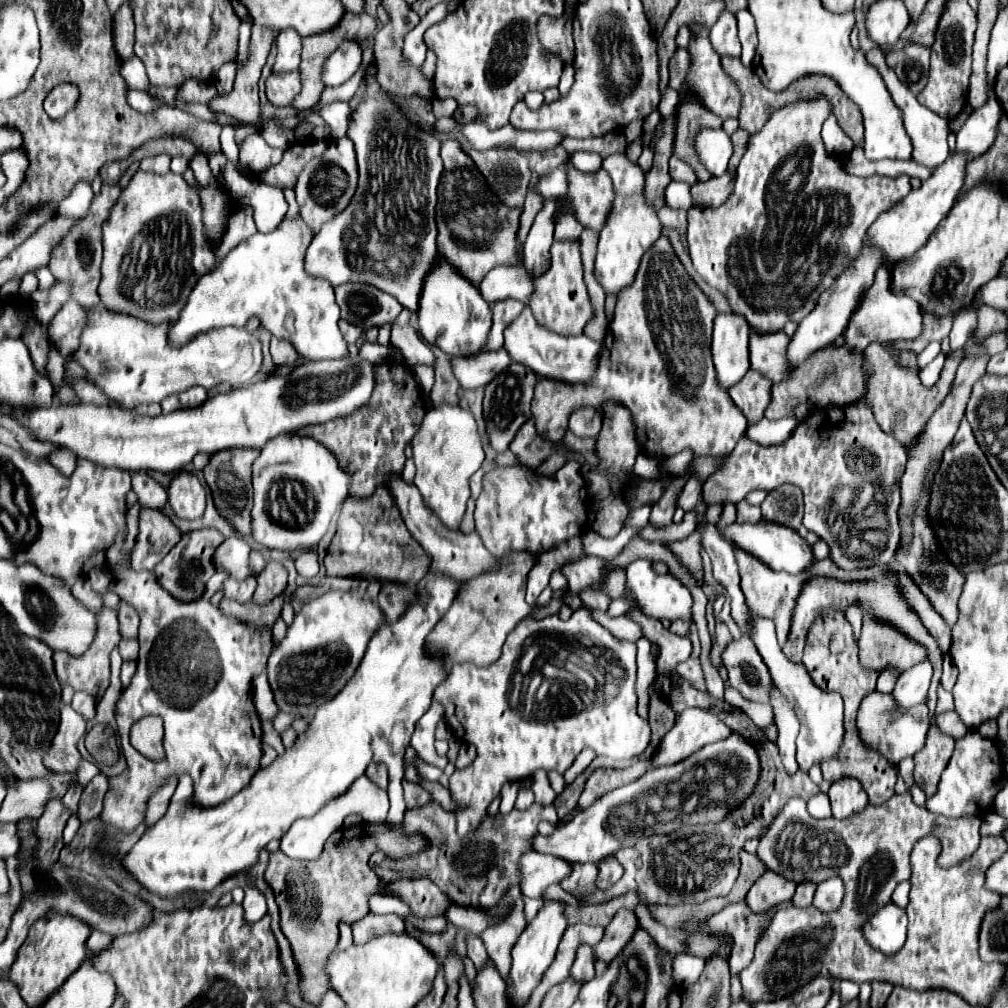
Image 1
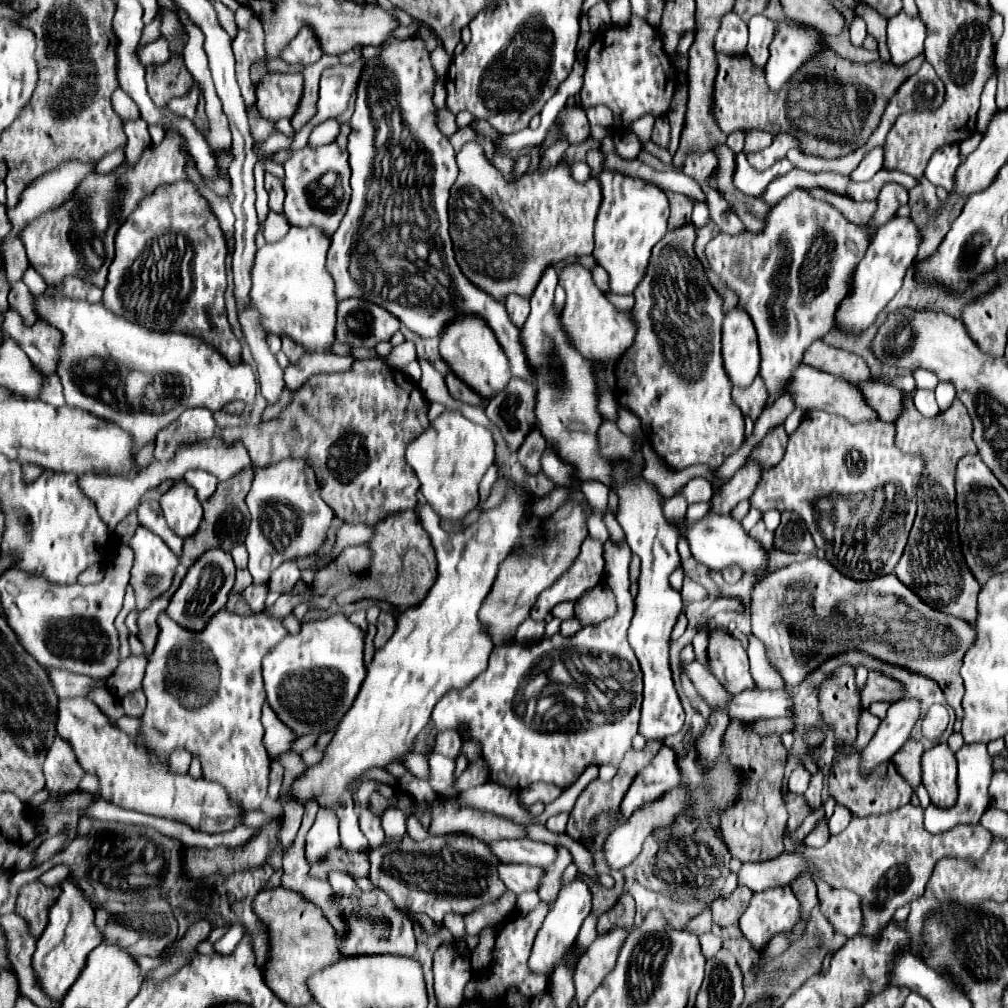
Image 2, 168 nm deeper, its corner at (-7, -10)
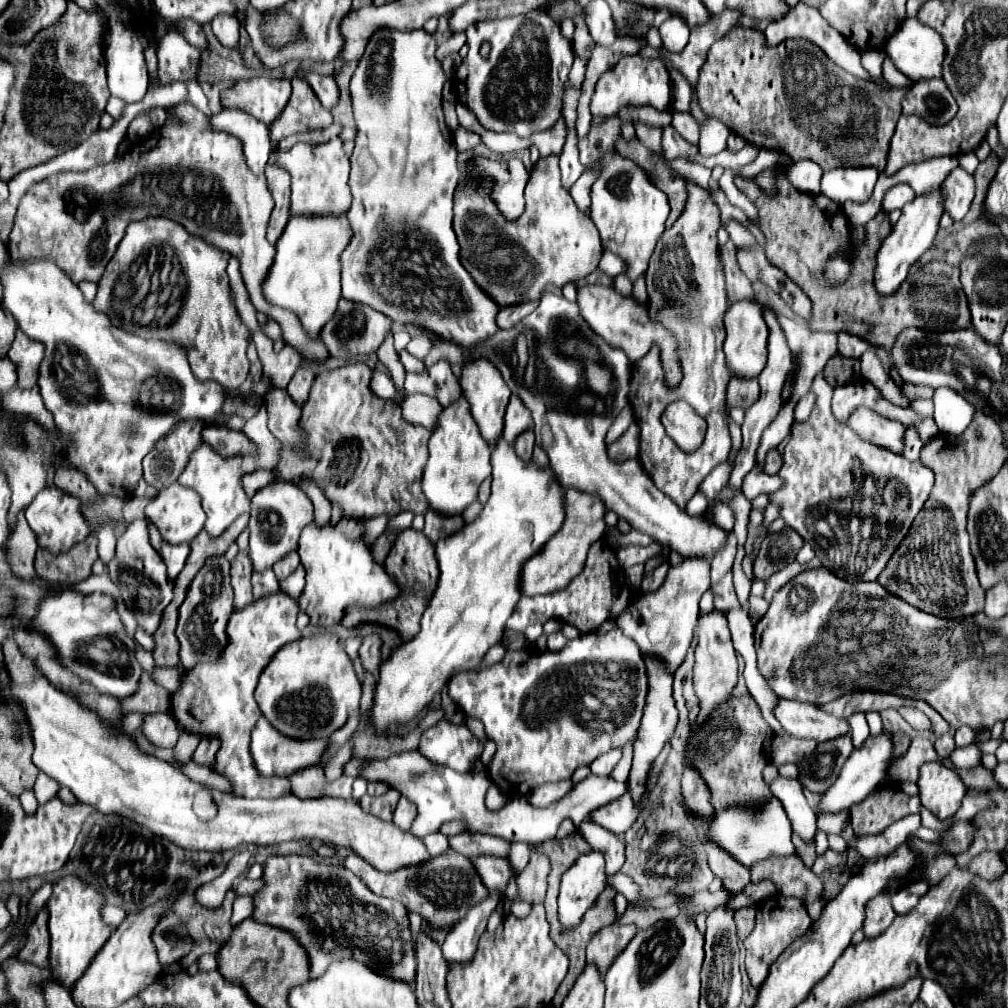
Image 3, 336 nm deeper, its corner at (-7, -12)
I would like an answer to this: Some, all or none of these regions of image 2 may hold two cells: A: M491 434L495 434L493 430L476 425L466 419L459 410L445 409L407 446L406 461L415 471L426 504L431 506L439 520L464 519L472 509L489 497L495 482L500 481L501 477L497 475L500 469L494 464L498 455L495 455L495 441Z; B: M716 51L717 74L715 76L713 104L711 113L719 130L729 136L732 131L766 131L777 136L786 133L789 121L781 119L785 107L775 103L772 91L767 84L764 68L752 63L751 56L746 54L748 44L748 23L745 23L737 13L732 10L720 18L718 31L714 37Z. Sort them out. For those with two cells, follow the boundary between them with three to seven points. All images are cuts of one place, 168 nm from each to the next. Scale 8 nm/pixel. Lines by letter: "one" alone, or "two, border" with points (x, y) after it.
A: two, border (494, 464), (478, 482), (477, 490), (480, 501)
B: two, border (716, 52), (731, 54), (745, 54)

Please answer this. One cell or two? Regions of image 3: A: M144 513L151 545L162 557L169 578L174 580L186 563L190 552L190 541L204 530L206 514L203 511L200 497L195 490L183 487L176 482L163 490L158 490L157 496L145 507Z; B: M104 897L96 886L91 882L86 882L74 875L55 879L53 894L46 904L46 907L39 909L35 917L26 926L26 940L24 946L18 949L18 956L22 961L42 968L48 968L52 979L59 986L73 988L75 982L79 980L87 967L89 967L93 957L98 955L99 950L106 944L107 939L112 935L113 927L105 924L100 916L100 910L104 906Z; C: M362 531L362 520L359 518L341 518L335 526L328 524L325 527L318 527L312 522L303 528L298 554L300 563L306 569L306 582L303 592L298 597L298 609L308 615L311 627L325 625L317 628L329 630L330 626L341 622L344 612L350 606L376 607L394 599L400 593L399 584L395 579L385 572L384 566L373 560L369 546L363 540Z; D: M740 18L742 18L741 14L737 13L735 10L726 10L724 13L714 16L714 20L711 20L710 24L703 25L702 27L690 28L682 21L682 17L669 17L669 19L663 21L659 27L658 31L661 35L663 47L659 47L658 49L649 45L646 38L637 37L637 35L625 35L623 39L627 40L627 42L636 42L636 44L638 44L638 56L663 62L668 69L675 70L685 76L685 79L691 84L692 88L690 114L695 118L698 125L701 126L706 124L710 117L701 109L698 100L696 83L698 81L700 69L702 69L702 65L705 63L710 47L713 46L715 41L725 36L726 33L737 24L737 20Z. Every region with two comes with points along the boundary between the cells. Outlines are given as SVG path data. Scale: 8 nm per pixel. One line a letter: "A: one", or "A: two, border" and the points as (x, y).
A: two, border (146, 518), (168, 542), (172, 544), (187, 542), (189, 544)
B: two, border (46, 906), (48, 913), (47, 930), (49, 933), (48, 967)
C: one
D: two, border (690, 28), (688, 41), (681, 50), (673, 52), (663, 46)

